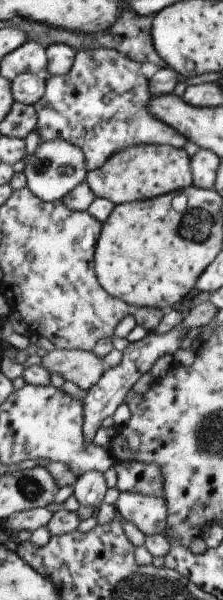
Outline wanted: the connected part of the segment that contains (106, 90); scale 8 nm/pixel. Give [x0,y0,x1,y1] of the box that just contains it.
[32,48,187,172]

